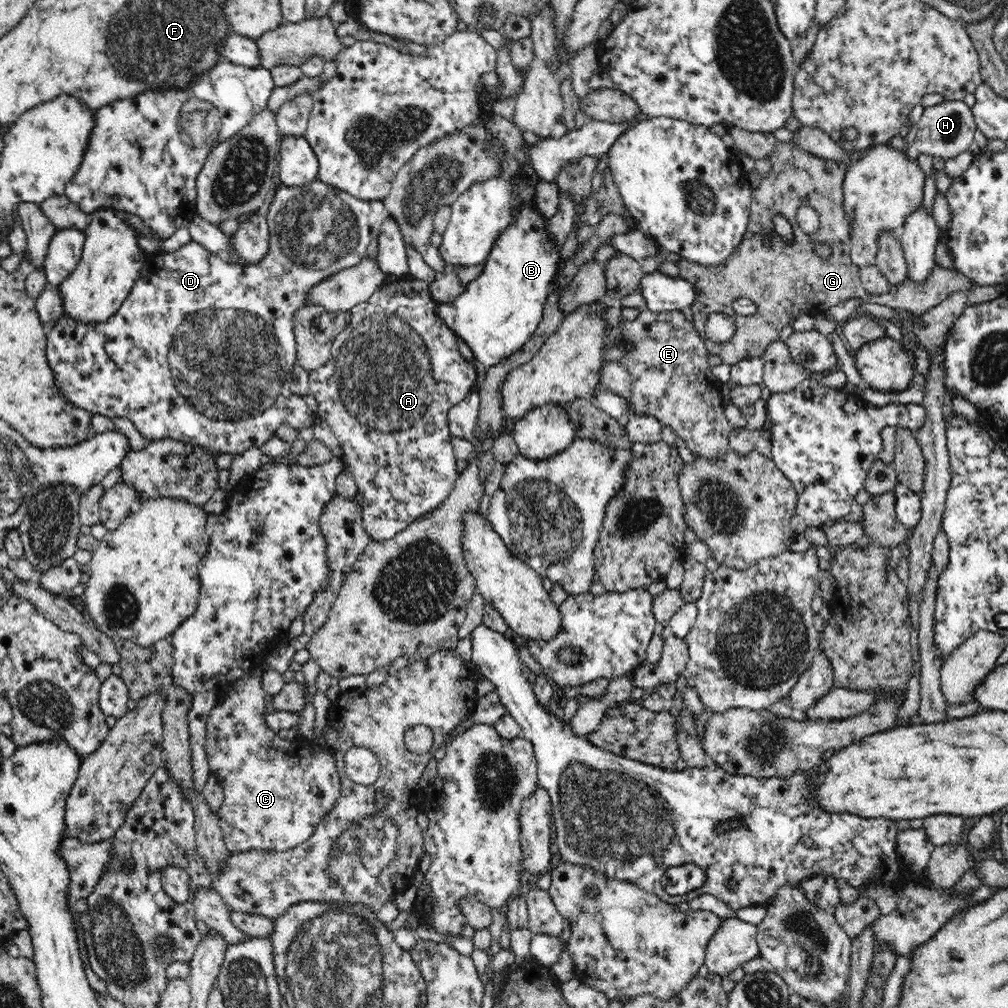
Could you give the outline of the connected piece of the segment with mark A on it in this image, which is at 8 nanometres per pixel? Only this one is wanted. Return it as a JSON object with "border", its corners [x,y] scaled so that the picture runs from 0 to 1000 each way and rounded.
{"border":[[[403,274],[403,276],[394,277],[389,282],[381,281],[364,300],[351,304],[348,310],[349,320],[331,338],[325,359],[315,367],[307,369],[307,392],[314,399],[313,411],[333,430],[342,454],[341,460],[350,470],[352,479],[360,490],[359,514],[363,528],[369,536],[381,537],[391,534],[393,529],[403,524],[407,518],[411,518],[414,513],[421,512],[423,508],[435,504],[448,488],[457,461],[452,457],[446,440],[447,431],[443,412],[448,403],[456,401],[463,391],[471,386],[472,369],[470,364],[454,350],[453,334],[437,317],[426,283],[419,278]]]}

